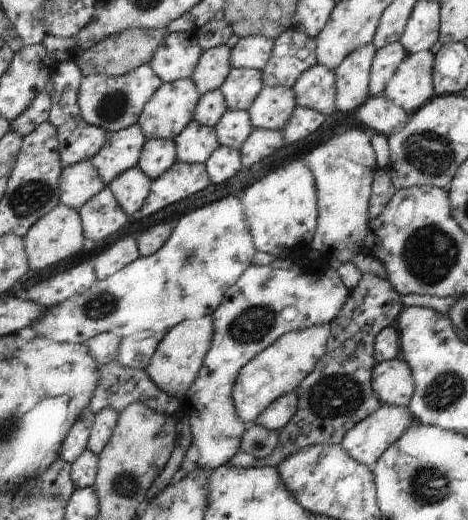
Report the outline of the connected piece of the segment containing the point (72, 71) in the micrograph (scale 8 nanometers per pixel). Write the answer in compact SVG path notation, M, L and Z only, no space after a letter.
M74 60L57 63L51 75L51 105L48 121L57 129L59 163L61 167L69 167L81 161L91 160L92 157L105 145L107 131L94 125L89 125L83 117L77 103L79 85L84 75Z

